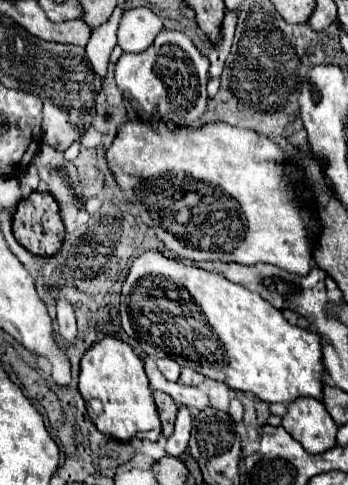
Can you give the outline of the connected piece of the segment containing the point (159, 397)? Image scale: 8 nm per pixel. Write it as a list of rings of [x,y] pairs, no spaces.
[[[154,391],[154,401],[156,401],[156,407],[158,407],[160,421],[162,421],[162,435],[170,437],[172,431],[174,431],[178,405],[174,401],[170,401],[170,397],[166,397],[166,393],[158,393],[158,391]]]

